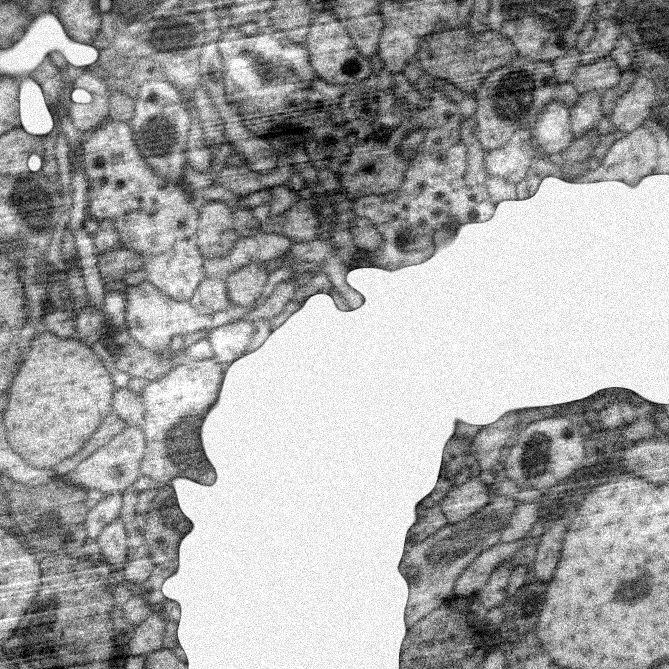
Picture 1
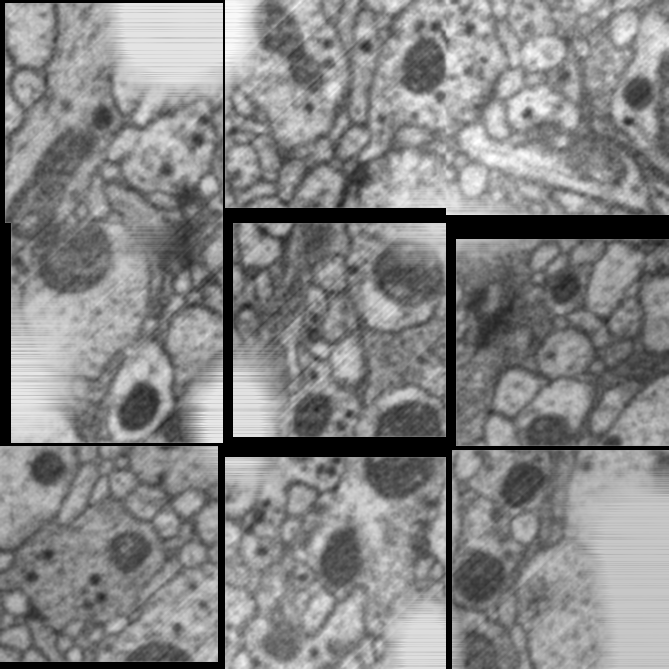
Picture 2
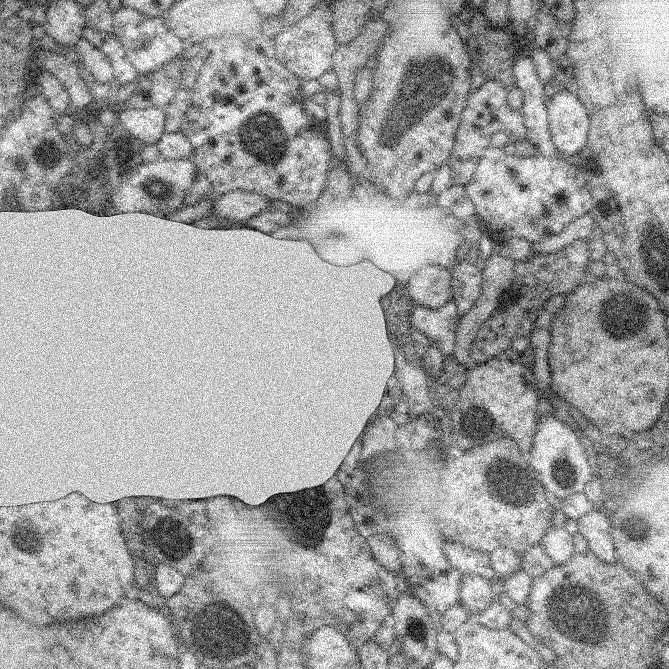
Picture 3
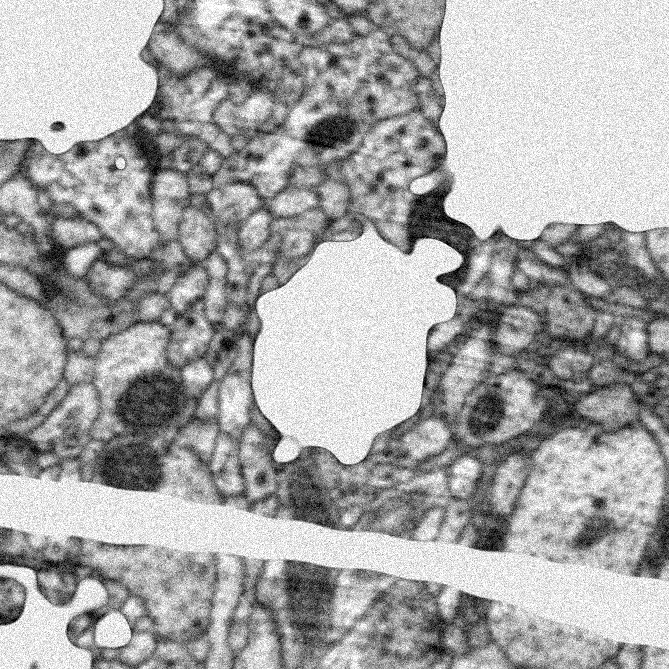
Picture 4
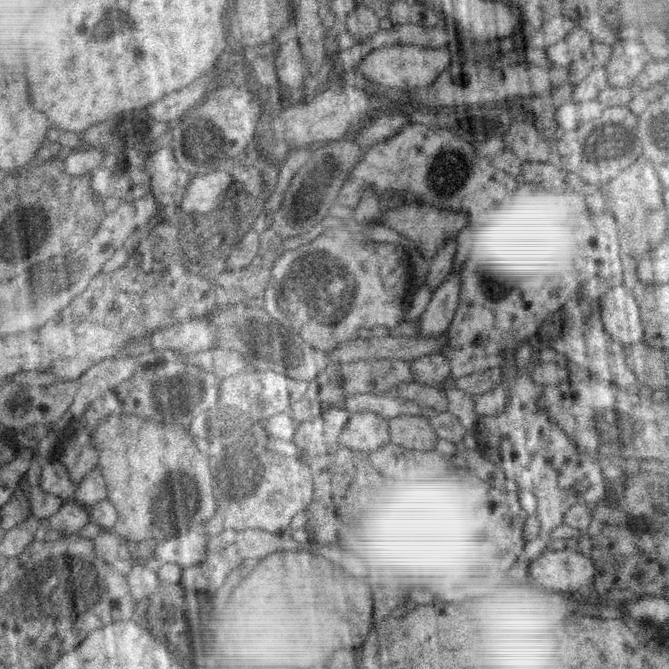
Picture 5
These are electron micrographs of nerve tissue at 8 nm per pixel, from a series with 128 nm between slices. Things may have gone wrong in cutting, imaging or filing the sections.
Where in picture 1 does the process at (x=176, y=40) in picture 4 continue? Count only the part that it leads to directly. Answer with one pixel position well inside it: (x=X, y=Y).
(x=212, y=124)

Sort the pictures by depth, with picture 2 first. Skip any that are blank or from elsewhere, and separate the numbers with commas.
2, 3, 5, 4, 1

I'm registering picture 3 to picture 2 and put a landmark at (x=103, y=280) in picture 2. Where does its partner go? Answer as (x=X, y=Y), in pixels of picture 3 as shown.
(x=598, y=332)

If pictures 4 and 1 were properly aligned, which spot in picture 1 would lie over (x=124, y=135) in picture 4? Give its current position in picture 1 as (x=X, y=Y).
(x=172, y=178)

